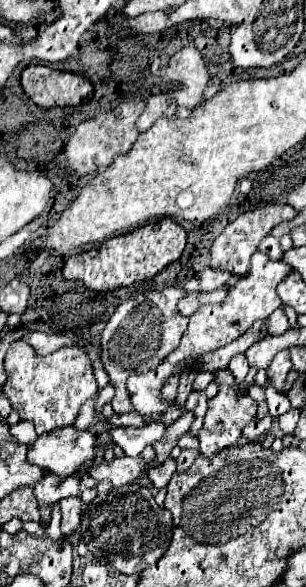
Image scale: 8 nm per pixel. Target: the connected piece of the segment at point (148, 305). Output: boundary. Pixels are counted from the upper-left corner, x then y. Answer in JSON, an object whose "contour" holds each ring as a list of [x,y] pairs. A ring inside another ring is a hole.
{"contour":[[[184,288],[148,290],[148,292],[132,294],[116,306],[112,318],[108,320],[108,324],[102,330],[102,340],[100,340],[100,344],[102,344],[100,360],[104,364],[104,370],[110,376],[112,386],[116,388],[116,394],[112,398],[114,412],[118,412],[118,414],[134,412],[130,396],[126,392],[128,376],[138,374],[138,372],[148,372],[150,368],[154,368],[156,364],[160,364],[164,360],[168,350],[174,350],[178,346],[180,336],[188,326],[188,318],[184,318],[178,312],[176,304],[186,294],[188,292]],[[154,358],[158,358],[158,362],[154,362]]]}

